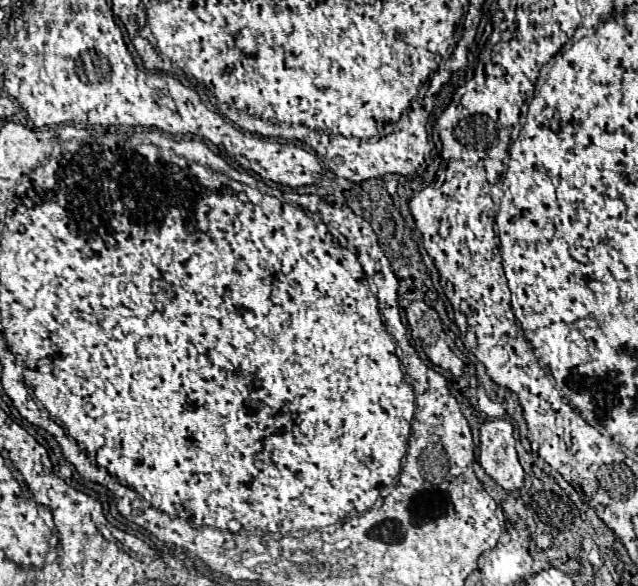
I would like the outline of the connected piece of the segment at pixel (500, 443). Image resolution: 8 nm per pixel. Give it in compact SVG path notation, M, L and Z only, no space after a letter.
M510 419L486 421L480 427L480 465L504 489L522 487L524 469L518 463L514 425Z

